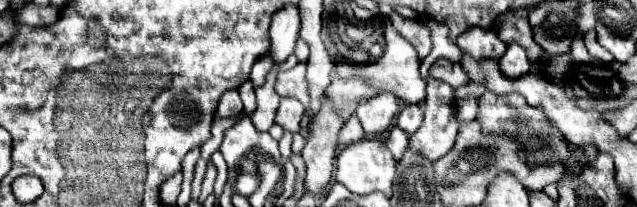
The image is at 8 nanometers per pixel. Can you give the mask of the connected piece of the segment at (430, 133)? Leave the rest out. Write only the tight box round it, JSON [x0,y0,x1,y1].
[410,78,458,162]

